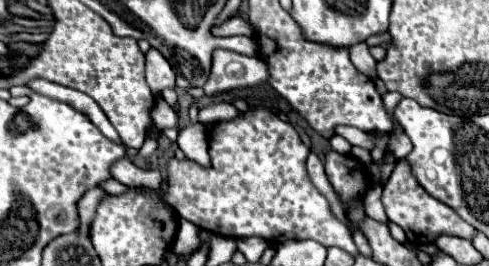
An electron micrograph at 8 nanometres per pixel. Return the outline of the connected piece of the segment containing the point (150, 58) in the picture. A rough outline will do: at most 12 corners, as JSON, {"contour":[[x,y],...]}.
{"contour":[[155,47],[145,53],[147,85],[159,97],[175,89],[175,73]]}

